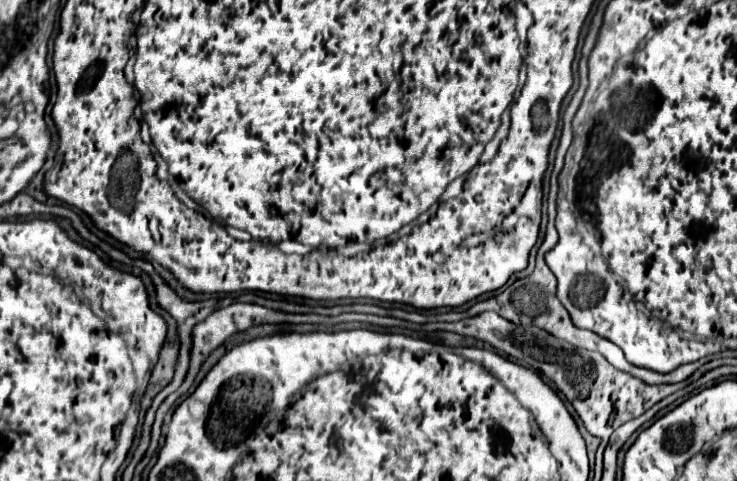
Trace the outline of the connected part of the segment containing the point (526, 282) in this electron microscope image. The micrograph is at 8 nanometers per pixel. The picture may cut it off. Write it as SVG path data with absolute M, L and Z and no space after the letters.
M538 252L538 258L536 258L536 270L534 270L534 274L532 276L528 276L528 278L522 278L522 280L518 280L518 282L514 282L508 290L504 290L502 294L498 294L498 296L494 296L494 298L488 298L488 300L484 300L484 302L478 302L478 304L474 304L472 308L468 308L468 310L452 310L450 312L445 313L437 313L437 314L423 314L418 310L414 311L407 311L402 308L386 309L377 304L359 304L353 303L349 305L334 305L330 307L320 307L315 306L314 311L308 311L308 306L306 304L300 304L292 301L284 300L272 300L263 297L262 295L256 295L254 293L245 293L236 299L237 302L243 303L256 303L258 305L267 307L273 310L284 311L288 313L307 313L307 312L314 312L324 316L337 316L341 313L347 312L356 312L356 313L366 313L366 314L382 314L382 316L394 316L394 318L402 318L402 320L410 320L410 322L414 322L417 324L425 324L429 322L456 322L460 321L464 318L472 318L472 316L478 316L480 312L486 312L486 310L494 310L496 314L500 314L500 316L504 316L508 322L514 322L514 324L526 324L526 320L532 320L532 324L534 326L538 326L538 328L544 328L548 334L552 334L552 336L556 336L556 338L560 338L560 340L566 340L566 342L570 342L572 346L576 346L576 348L586 348L586 350L596 350L596 352L600 352L614 368L618 368L618 370L624 370L624 372L628 372L628 374L632 374L632 376L636 376L636 378L642 378L644 382L648 382L648 384L676 384L676 382L682 382L682 380L686 380L688 376L692 376L692 372L694 370L698 370L702 364L706 364L708 362L708 358L702 358L702 360L698 360L698 362L692 362L692 364L684 364L684 366L680 366L680 368L676 368L676 370L672 370L672 372L668 372L668 374L658 374L658 372L650 372L648 368L638 368L638 366L634 366L634 364L630 364L626 358L624 358L624 354L622 354L622 350L614 344L614 342L610 342L610 340L606 340L606 338L602 338L602 336L598 336L598 334L594 334L594 332L590 332L590 330L580 330L580 328L576 328L574 324L572 324L572 320L570 320L570 316L568 316L568 310L560 304L560 300L558 300L558 296L556 296L556 276L552 274L552 270L546 266L546 262L544 262L544 254L542 252Z

